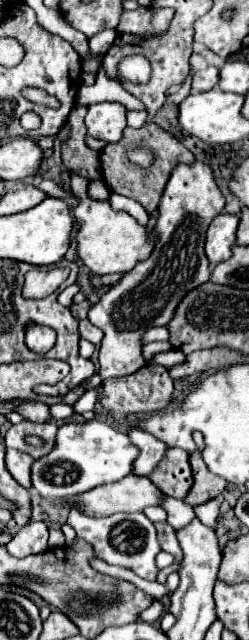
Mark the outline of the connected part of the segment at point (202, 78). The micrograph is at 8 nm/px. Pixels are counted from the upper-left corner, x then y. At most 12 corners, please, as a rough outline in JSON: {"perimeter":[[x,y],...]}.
{"perimeter":[[208,67],[192,75],[194,91],[218,85],[218,69]]}

